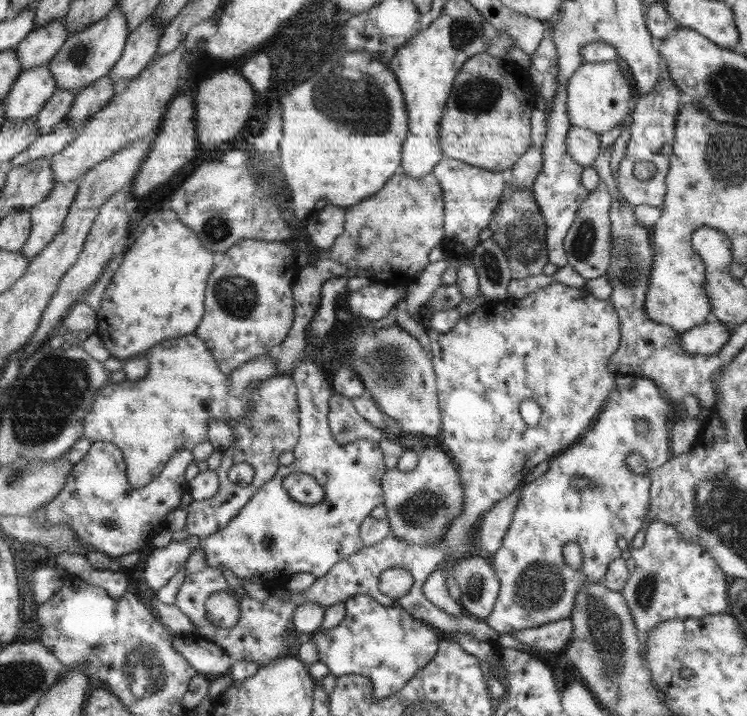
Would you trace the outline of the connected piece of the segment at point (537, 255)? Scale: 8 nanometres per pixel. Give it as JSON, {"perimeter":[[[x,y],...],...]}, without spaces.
{"perimeter":[[[505,186],[500,195],[500,203],[494,209],[493,219],[487,228],[492,230],[492,240],[496,241],[506,254],[512,278],[536,277],[544,272],[544,267],[549,261],[546,247],[547,227],[531,189],[510,189]]]}

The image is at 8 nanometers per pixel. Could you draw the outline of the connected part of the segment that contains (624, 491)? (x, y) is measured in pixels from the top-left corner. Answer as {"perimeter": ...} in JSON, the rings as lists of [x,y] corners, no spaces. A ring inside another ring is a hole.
{"perimeter":[[[634,377],[630,385],[610,391],[599,416],[580,441],[551,458],[548,472],[527,484],[514,510],[502,546],[495,552],[494,561],[491,561],[500,588],[496,604],[484,621],[499,635],[512,634],[516,630],[534,628],[569,618],[574,610],[574,599],[578,589],[586,581],[601,580],[607,572],[608,565],[621,557],[618,540],[625,538],[630,543],[646,522],[646,514],[650,512],[649,472],[661,468],[672,457],[671,434],[668,428],[670,414],[672,403],[654,381],[646,377]],[[633,453],[642,456],[648,472],[634,473],[628,469],[625,461]],[[574,477],[586,477],[593,484],[582,493],[575,492],[570,487]],[[568,543],[576,543],[581,548],[583,568],[580,571],[566,565],[562,557],[562,548]]]}

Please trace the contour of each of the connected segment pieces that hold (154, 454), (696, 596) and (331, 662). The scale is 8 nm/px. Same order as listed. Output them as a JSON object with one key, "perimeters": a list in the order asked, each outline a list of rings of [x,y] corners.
{"perimeters":[[[[196,333],[175,339],[162,340],[146,351],[150,363],[148,374],[142,379],[131,381],[125,379],[118,385],[104,386],[94,395],[94,401],[82,422],[83,437],[90,443],[99,441],[114,444],[125,457],[126,476],[134,489],[142,489],[156,478],[163,470],[166,462],[178,450],[192,451],[198,444],[208,442],[207,425],[210,419],[221,419],[226,424],[231,420],[250,413],[248,393],[254,389],[258,381],[264,381],[276,375],[282,375],[281,365],[274,360],[271,353],[256,356],[232,372],[223,373],[215,362],[209,348]]],[[[658,520],[650,522],[643,546],[630,546],[629,551],[636,568],[628,577],[621,594],[629,606],[642,644],[642,658],[646,658],[648,632],[658,624],[666,620],[699,619],[728,612],[726,574],[709,552],[698,544],[688,544],[670,524]]],[[[356,594],[345,600],[346,614],[344,619],[330,629],[324,629],[311,634],[311,640],[318,649],[319,661],[323,662],[330,673],[340,675],[366,676],[374,683],[374,696],[377,700],[384,700],[385,696],[393,695],[400,690],[421,669],[424,668],[437,653],[441,637],[439,631],[430,625],[414,618],[398,603],[382,606],[374,598],[366,594]]]]}

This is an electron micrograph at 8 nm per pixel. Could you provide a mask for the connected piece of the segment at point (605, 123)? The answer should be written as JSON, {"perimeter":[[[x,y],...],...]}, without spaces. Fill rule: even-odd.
{"perimeter":[[[618,62],[582,64],[569,79],[566,107],[568,107],[570,124],[588,128],[598,134],[618,127],[630,119],[631,112],[634,110],[634,98],[630,94],[632,91],[632,86]]]}

